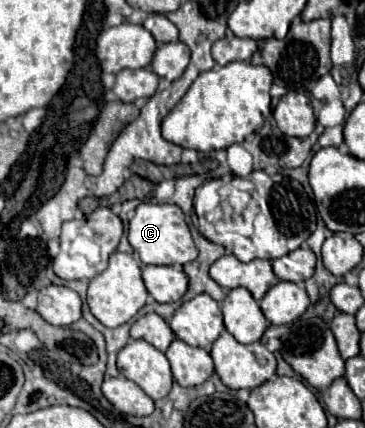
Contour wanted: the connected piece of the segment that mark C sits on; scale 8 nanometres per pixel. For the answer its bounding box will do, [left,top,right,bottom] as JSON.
[128,202,198,264]

